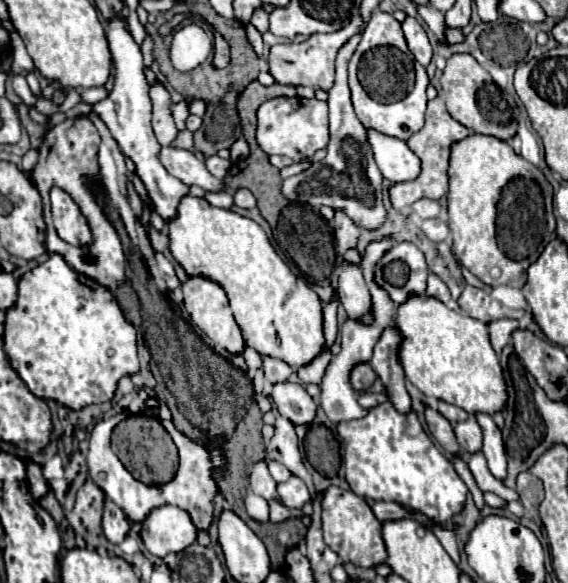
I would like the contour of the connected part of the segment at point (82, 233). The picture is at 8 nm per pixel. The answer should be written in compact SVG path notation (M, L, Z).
M60 188L50 190L52 198L52 220L58 236L68 244L88 244L92 240L92 232L82 216L78 204Z

